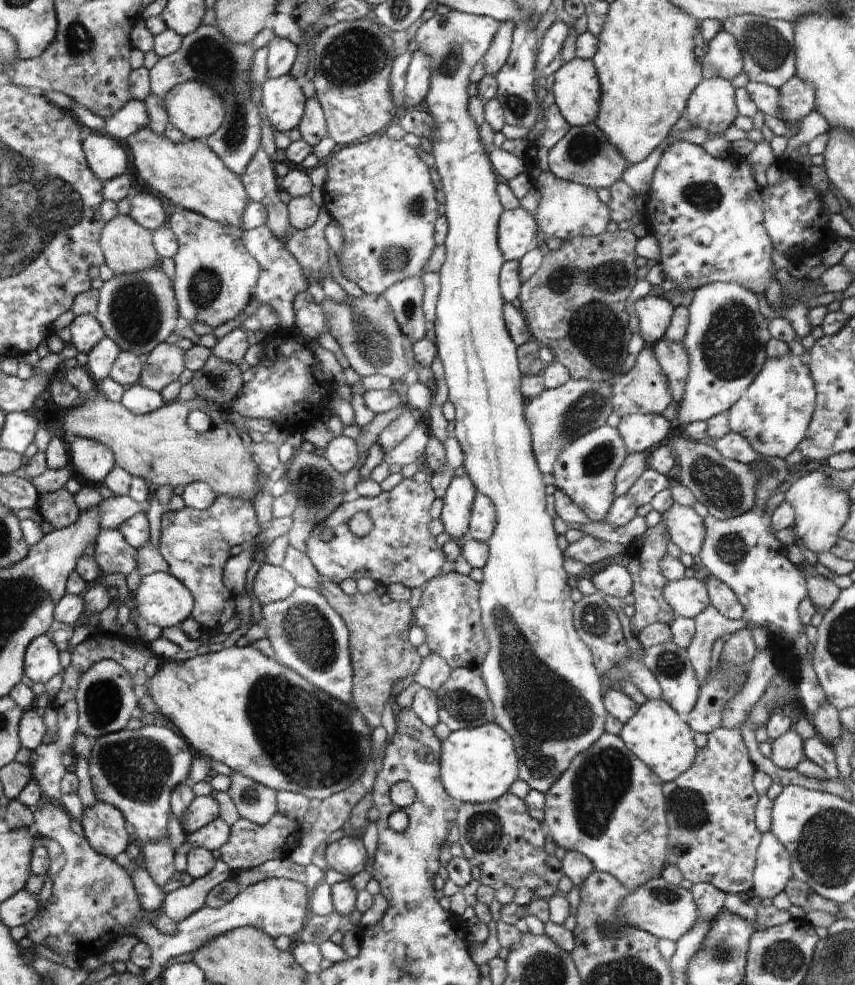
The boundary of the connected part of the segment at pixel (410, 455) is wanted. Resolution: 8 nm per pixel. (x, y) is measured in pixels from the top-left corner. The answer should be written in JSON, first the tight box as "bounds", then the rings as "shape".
{"bounds":[382,421,430,467],"shape":[[[418,421],[417,427],[398,446],[394,446],[392,450],[383,450],[382,462],[388,466],[396,464],[401,467],[416,463],[418,458],[425,453],[429,436],[430,426],[428,423]]]}

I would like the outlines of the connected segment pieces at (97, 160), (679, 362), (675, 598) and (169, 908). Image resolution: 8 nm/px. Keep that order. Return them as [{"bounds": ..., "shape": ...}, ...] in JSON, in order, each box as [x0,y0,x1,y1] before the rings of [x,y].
[{"bounds":[84,132,128,184],"shape":[[[103,132],[87,134],[84,141],[88,164],[104,184],[125,174],[128,165],[126,147],[118,139],[110,138]]]},{"bounds":[653,338,690,403],"shape":[[[664,338],[655,344],[653,349],[656,360],[660,362],[660,366],[668,378],[672,398],[676,403],[681,402],[688,380],[688,370],[690,370],[690,360],[688,360],[688,352],[686,352],[684,344]]]},{"bounds":[664,578,710,619],"shape":[[[682,578],[664,584],[664,599],[672,608],[674,617],[694,619],[706,610],[710,598],[704,581]]]},{"bounds":[162,858,233,923],"shape":[[[217,858],[211,872],[201,878],[194,879],[192,884],[184,886],[184,888],[178,888],[165,894],[164,902],[162,902],[164,913],[176,923],[188,918],[194,912],[205,907],[204,899],[214,886],[231,877],[233,875],[230,868]]]}]

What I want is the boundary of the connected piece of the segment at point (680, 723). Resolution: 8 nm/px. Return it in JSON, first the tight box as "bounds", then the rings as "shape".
{"bounds":[619,699,696,784],"shape":[[[648,699],[640,705],[636,714],[623,725],[619,734],[624,745],[648,765],[652,772],[659,776],[664,784],[678,779],[688,768],[692,767],[696,759],[694,736],[688,724],[663,699]]]}

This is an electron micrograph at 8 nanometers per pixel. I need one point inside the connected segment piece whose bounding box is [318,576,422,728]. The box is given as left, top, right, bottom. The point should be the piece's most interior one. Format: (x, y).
(381, 653)

